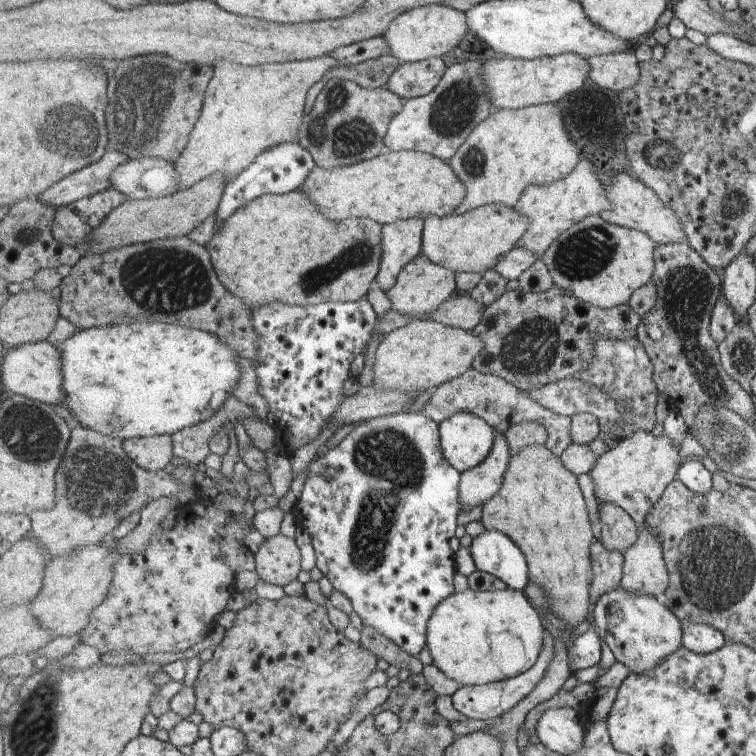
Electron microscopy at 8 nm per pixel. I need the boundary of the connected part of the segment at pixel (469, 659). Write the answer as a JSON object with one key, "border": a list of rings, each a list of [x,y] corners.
{"border":[[[509,586],[491,591],[468,588],[446,598],[435,609],[428,622],[428,650],[438,668],[461,686],[489,684],[513,678],[533,668],[542,653],[547,631],[541,617],[536,606],[520,590]]]}

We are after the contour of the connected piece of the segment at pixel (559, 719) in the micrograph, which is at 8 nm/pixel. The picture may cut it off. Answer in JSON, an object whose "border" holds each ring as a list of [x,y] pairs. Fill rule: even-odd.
{"border":[[[561,707],[546,710],[536,730],[539,740],[555,752],[574,755],[584,747],[586,733],[579,722],[577,709]]]}

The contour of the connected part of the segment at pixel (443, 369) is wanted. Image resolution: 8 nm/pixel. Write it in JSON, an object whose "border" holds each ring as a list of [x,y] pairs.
{"border":[[[417,318],[382,338],[373,364],[374,386],[406,393],[434,390],[443,383],[465,374],[486,347],[472,331],[450,327],[428,318]]]}

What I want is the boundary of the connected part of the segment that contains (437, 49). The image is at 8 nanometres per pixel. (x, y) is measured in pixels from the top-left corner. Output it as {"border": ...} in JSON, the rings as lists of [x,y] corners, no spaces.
{"border":[[[444,4],[422,6],[398,16],[384,34],[391,45],[393,56],[403,63],[425,61],[431,57],[445,58],[451,50],[455,50],[465,36],[469,34],[470,26],[467,15],[452,6]]]}

